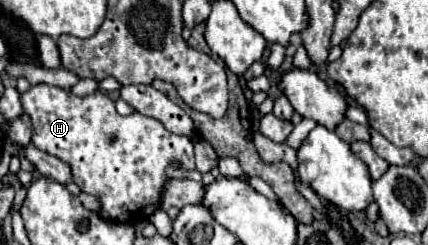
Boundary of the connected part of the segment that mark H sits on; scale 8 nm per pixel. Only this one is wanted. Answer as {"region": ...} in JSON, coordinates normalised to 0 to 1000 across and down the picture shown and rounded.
{"region":[[[84,343],[51,384],[51,433],[79,514],[75,588],[164,661],[173,743],[192,784],[229,808],[229,873],[248,898],[318,914],[346,890],[374,841],[388,686],[402,653],[421,653],[435,694],[453,694],[453,604],[439,555],[402,547],[379,498],[322,457],[280,473],[266,408],[234,367],[182,400],[136,351]]]}

